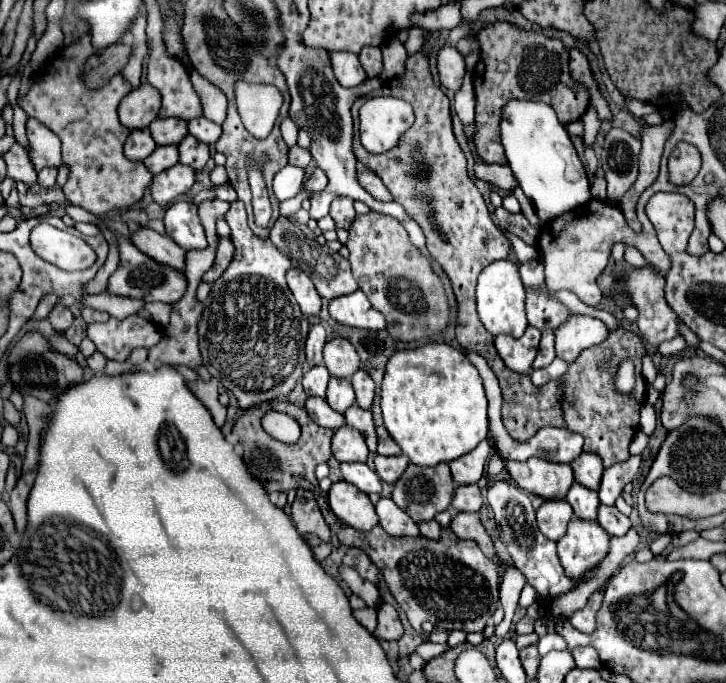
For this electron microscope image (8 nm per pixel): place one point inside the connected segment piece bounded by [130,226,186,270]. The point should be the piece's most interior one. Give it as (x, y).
(163, 249)

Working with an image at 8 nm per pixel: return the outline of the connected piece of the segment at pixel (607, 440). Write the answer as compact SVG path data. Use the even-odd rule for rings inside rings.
M616 328L610 332L604 344L584 350L568 366L568 372L560 378L562 412L564 412L566 428L582 434L584 450L600 454L606 468L630 456L628 446L634 434L638 432L640 406L644 404L644 396L646 396L646 382L642 378L644 356L646 356L646 348L642 344L642 338L624 328ZM624 358L630 358L636 364L636 390L632 390L630 394L618 394L612 382L616 364Z

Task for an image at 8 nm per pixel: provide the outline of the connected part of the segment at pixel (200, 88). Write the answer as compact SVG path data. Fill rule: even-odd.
M196 70L190 74L190 80L200 96L204 116L216 124L222 124L226 118L226 96L216 88L214 84L208 84L204 76L200 76Z

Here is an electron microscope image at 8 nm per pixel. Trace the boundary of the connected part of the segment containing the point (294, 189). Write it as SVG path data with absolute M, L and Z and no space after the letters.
M284 166L276 176L274 176L274 196L282 202L300 192L304 178L304 170L298 166Z

